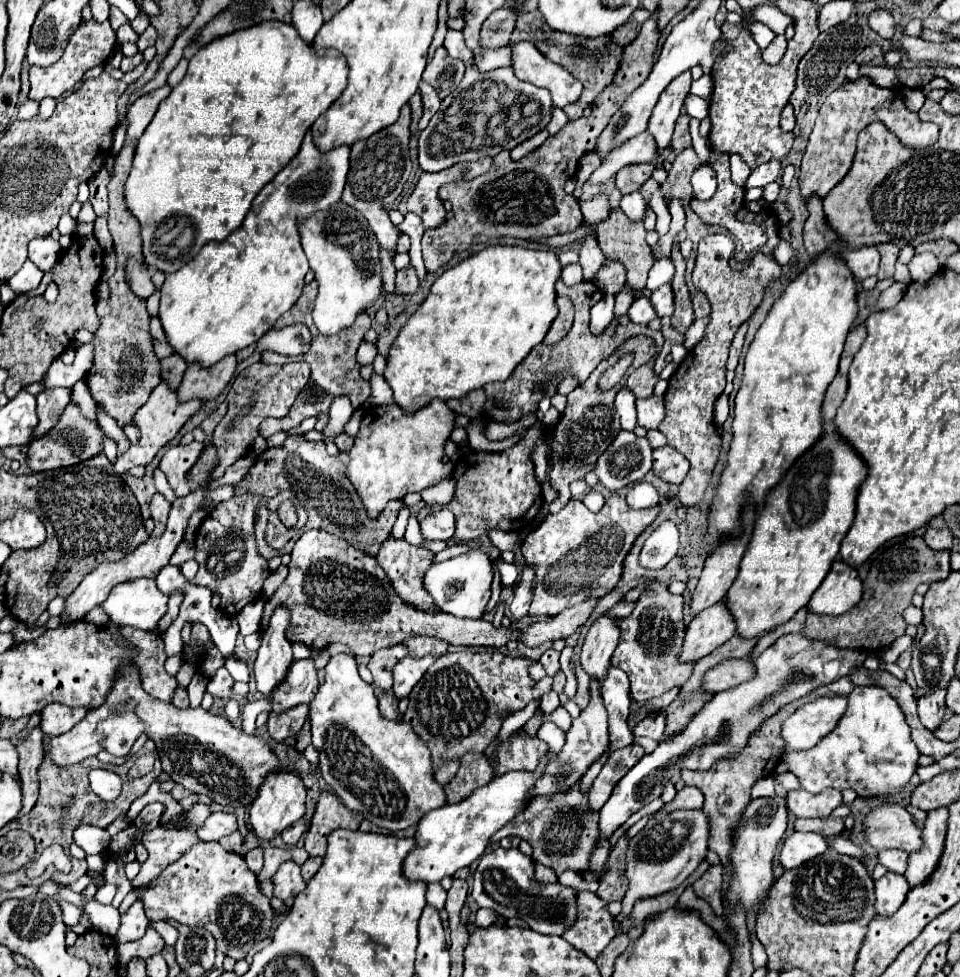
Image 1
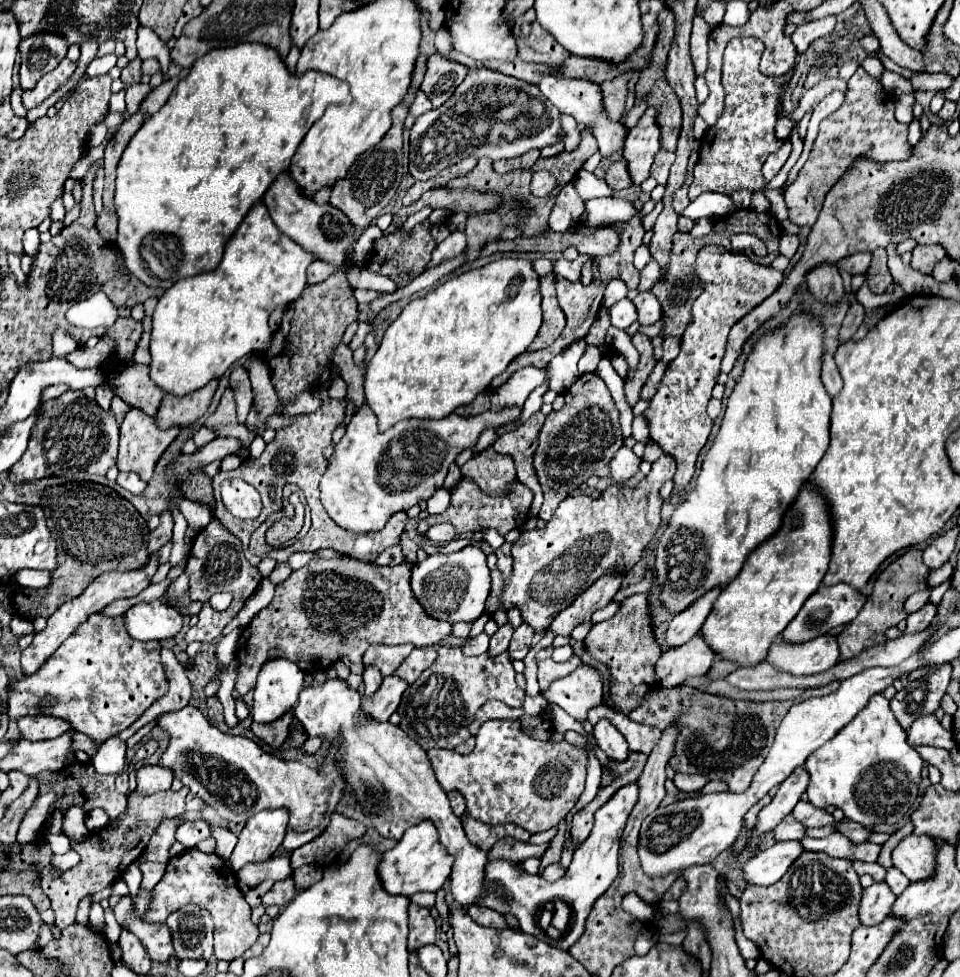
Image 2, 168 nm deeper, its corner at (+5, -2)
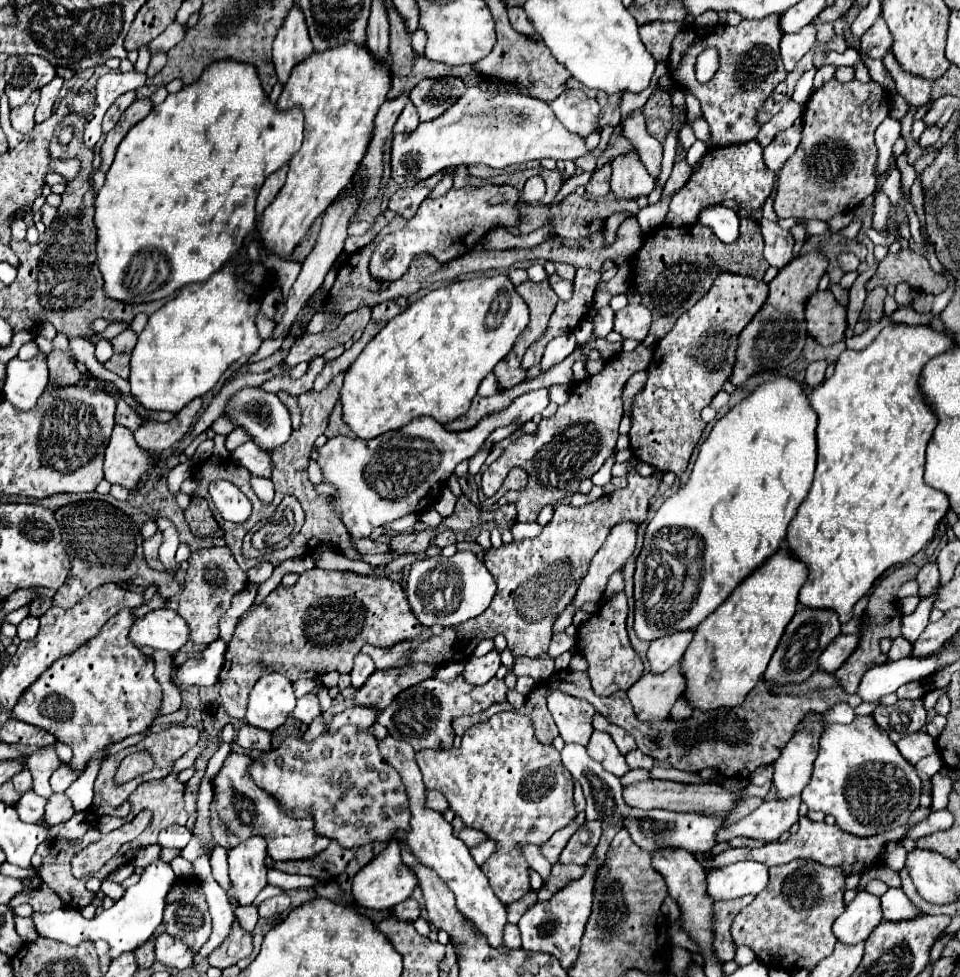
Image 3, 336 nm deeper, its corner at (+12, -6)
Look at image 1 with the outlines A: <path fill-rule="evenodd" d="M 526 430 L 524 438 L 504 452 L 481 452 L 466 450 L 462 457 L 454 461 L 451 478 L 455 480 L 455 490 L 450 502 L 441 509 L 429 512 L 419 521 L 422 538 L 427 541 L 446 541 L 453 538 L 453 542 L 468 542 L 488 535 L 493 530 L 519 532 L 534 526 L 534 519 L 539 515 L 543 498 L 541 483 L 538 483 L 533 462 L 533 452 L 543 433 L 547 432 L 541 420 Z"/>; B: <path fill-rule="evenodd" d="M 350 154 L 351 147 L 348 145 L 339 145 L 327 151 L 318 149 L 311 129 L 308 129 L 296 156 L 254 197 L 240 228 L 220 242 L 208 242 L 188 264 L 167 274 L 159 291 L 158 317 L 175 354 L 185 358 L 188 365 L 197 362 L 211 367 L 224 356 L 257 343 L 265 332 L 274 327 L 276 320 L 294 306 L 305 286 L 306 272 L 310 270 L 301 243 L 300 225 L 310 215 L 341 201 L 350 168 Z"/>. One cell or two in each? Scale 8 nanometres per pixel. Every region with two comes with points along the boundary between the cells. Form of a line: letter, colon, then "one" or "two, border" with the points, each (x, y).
A: two, border (442, 506), (447, 507), (454, 516), (453, 537)
B: one

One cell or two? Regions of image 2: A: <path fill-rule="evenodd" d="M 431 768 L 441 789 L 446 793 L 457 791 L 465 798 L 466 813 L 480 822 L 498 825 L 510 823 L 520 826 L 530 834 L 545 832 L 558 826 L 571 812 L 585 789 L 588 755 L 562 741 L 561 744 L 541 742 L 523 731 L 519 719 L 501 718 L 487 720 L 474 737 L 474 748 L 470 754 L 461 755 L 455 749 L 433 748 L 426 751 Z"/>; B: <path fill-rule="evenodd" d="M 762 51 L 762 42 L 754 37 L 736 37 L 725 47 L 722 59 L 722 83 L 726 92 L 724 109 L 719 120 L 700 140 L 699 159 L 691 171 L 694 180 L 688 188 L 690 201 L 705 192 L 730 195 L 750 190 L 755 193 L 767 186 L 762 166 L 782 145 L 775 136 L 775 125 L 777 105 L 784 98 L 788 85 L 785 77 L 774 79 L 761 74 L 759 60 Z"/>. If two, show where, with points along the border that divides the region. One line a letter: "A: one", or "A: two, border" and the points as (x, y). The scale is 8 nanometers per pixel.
A: one
B: one

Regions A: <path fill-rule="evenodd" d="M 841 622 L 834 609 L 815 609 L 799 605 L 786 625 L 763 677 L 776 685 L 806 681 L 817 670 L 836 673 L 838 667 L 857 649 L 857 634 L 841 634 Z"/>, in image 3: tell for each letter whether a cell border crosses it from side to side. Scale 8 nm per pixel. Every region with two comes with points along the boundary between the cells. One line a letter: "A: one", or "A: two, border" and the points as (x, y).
A: two, border (840, 634), (819, 654), (816, 661), (819, 668)

